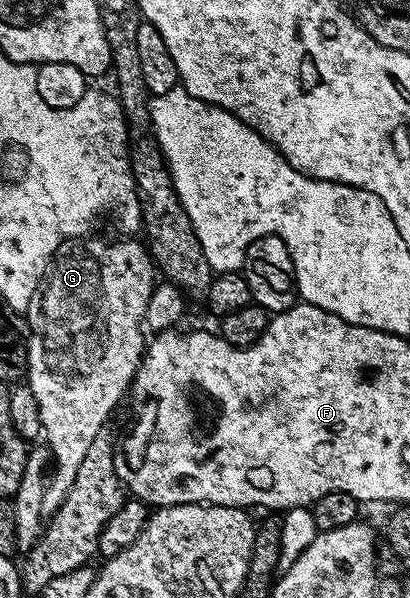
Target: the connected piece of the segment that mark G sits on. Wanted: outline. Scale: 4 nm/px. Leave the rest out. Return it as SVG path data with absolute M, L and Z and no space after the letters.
M119 237L123 239L117 240L116 243L110 243L107 239L91 238L66 239L56 249L25 312L25 330L27 332L27 373L25 383L26 386L30 387L33 397L37 401L42 438L47 438L47 443L51 446L51 465L49 464L49 474L46 476L41 506L41 513L44 517L50 517L57 513L57 509L61 505L61 501L65 501L69 489L73 489L73 480L77 478L77 469L81 465L81 460L85 458L85 453L89 453L89 445L93 445L93 441L97 436L104 434L106 427L103 426L106 425L107 418L111 415L111 410L122 399L125 399L125 392L130 388L131 381L135 377L135 370L139 367L140 359L143 358L145 350L145 338L143 339L143 335L145 336L145 328L143 326L145 305L149 305L151 290L154 289L157 282L157 268L152 260L151 253L140 240L138 243L135 237Z

